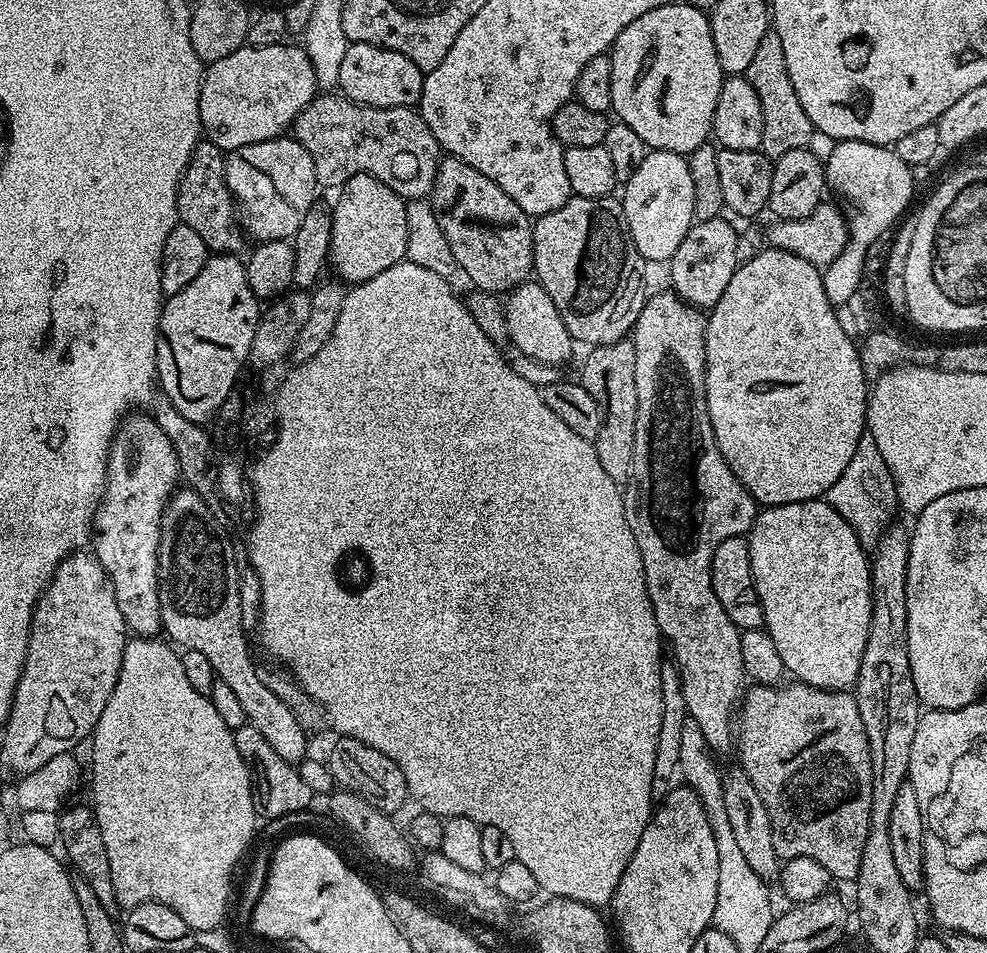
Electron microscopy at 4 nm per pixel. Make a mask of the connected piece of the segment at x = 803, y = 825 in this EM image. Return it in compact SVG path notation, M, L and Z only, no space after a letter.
M799 682L791 683L756 684L743 693L738 705L738 723L734 728L734 752L735 755L740 755L738 768L754 786L754 790L758 790L758 798L762 798L762 806L766 806L766 814L770 814L777 857L781 861L814 858L814 862L826 866L833 881L852 882L858 874L858 866L862 866L862 846L866 846L866 834L870 830L870 778L872 775L870 774L870 742L866 738L866 726L862 726L862 714L858 714L858 702L851 691L815 688Z

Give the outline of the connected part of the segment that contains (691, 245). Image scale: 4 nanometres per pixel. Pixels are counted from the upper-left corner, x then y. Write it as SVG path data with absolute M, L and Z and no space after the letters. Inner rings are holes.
M724 219L696 220L686 238L682 238L678 250L674 250L670 261L673 284L671 287L676 295L701 310L711 310L718 298L722 298L722 290L730 286L730 278L734 278L738 261L741 259L736 228Z

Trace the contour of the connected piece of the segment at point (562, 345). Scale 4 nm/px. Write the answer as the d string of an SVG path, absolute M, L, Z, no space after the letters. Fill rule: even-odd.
M525 282L507 293L504 313L511 347L516 347L519 355L557 366L564 366L571 358L573 338L566 330L566 322L562 322L562 314L558 314L550 294L546 294L539 282Z

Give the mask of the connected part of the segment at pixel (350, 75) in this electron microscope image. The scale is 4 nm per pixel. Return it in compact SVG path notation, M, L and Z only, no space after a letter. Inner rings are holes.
M349 43L342 57L339 91L356 104L371 108L410 108L419 105L425 73L406 54L379 48L373 44Z

